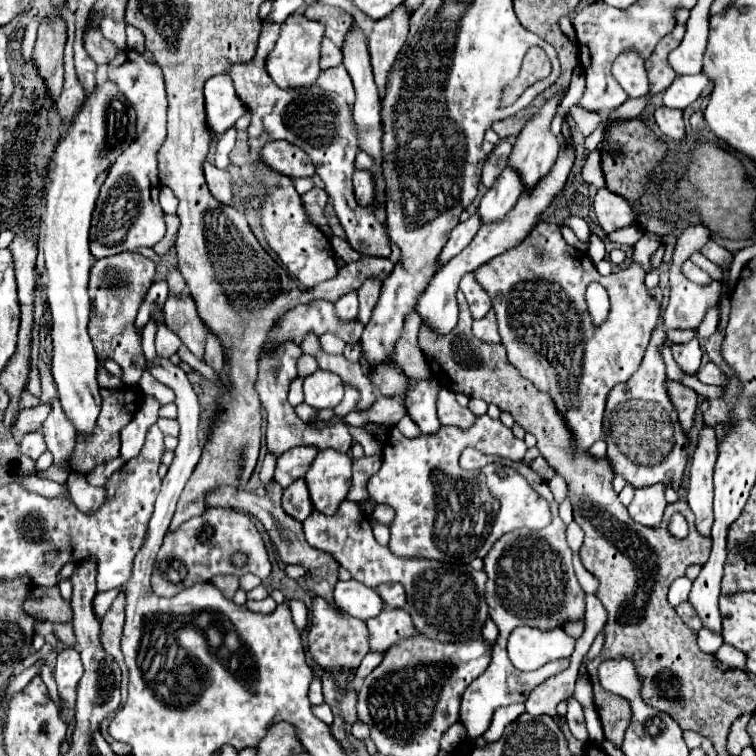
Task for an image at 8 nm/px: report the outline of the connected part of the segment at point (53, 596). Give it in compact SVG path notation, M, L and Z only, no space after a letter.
M58 586L52 588L34 588L24 602L24 610L30 616L38 616L48 622L72 622L72 608L60 596Z

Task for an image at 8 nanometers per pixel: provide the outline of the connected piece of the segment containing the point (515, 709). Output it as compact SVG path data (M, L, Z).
M523 703L498 708L496 714L493 714L490 728L484 732L484 738L486 740L496 740L502 734L502 730L506 728L506 724L514 722L522 712L525 712L525 705Z

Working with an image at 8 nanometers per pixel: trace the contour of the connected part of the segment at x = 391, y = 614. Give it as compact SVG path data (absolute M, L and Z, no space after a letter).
M384 608L376 618L366 622L370 652L384 654L396 642L416 636L416 628L406 610Z

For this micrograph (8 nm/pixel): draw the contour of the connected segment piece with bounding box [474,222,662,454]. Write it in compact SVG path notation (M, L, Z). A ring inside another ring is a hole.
M540 222L520 246L488 260L484 266L476 268L474 274L492 298L492 308L498 318L502 344L508 350L508 360L540 392L550 394L552 402L556 404L556 412L564 418L564 424L568 426L574 454L586 452L602 436L606 394L612 390L614 384L626 382L640 368L650 340L650 332L656 324L656 318L660 318L662 314L662 304L644 286L642 264L632 260L628 268L622 268L608 276L600 276L586 252L566 244L558 224ZM590 282L602 284L610 296L610 314L598 326L592 322L584 296Z

